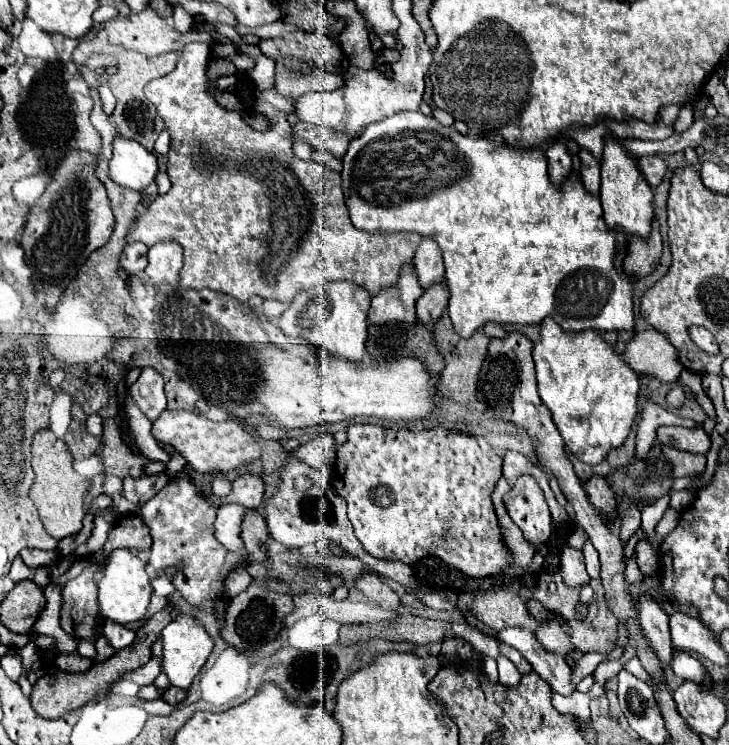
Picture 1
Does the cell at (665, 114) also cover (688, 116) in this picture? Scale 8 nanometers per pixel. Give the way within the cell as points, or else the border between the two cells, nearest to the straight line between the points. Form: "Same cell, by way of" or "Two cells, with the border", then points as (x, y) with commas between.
Two cells, with the border (673, 126), (676, 122), (676, 119), (678, 119), (681, 106)

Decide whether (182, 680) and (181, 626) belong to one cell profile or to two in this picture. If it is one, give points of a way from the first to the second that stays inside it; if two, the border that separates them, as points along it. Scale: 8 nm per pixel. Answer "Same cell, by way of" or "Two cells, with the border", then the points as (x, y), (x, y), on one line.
Same cell, by way of (185, 662), (179, 641)

